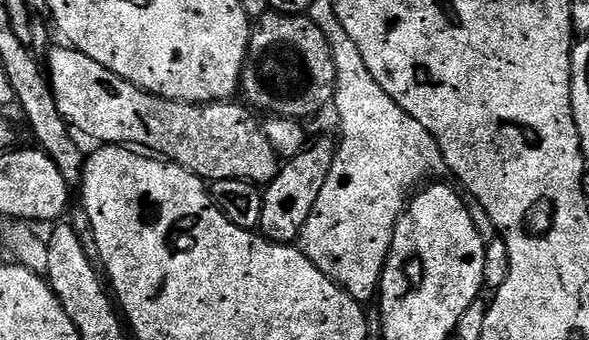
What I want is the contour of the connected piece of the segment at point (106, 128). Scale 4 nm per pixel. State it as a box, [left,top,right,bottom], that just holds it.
[48,47,282,186]

